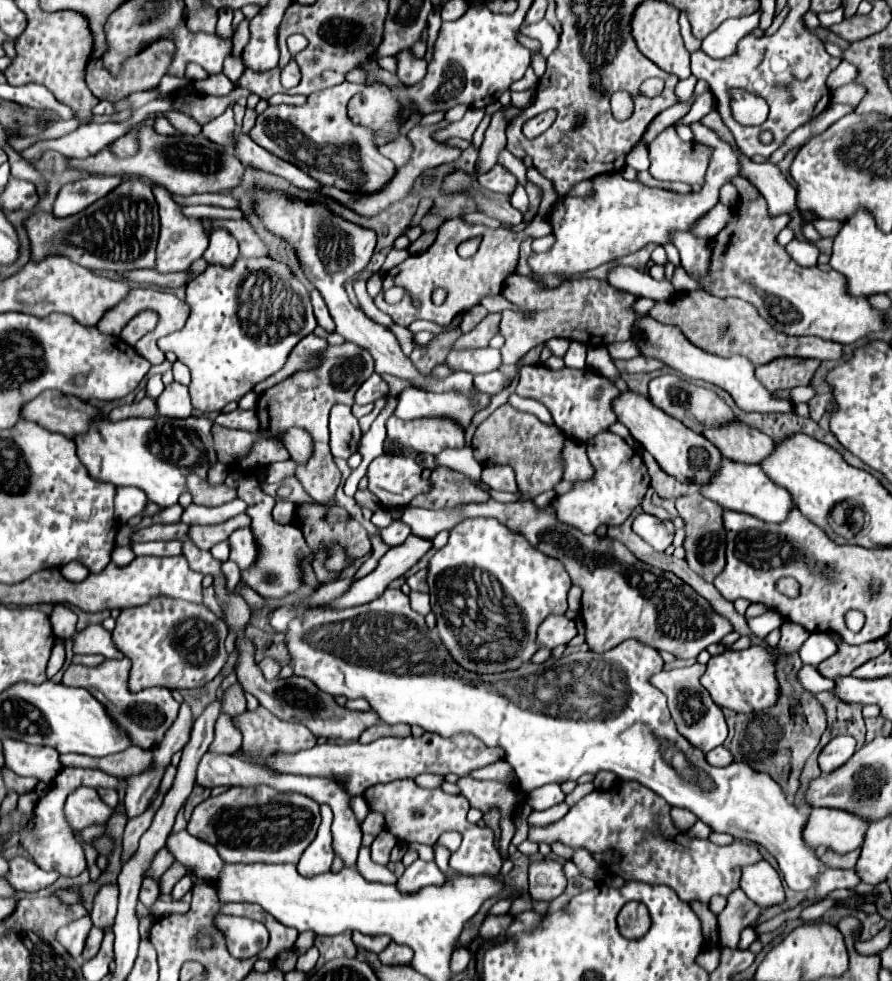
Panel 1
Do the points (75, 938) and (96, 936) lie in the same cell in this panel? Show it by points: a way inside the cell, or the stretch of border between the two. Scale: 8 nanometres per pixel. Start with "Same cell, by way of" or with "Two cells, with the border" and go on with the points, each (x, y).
Two cells, with the border (80, 960), (83, 948), (85, 947), (87, 938), (89, 937), (90, 931), (93, 927)

